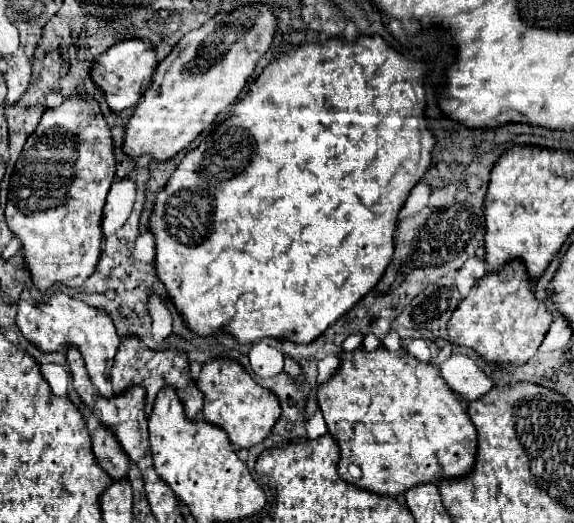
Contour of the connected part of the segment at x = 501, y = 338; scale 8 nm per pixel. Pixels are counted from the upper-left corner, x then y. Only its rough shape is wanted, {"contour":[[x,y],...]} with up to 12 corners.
{"contour":[[515,259],[449,321],[489,365],[527,363],[551,325]]}

